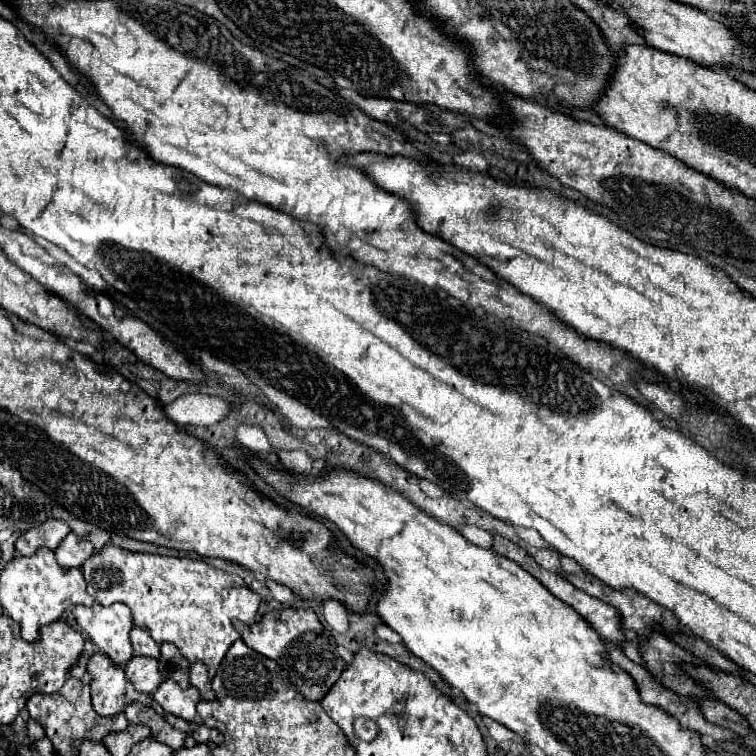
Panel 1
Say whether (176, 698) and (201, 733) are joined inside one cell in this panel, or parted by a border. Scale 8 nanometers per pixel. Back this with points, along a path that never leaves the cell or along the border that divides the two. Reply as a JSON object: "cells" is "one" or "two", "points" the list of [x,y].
{"cells":"two","points":[[164,715],[172,714],[176,715],[176,717],[181,717],[186,721],[197,723],[198,725],[203,724]]}

